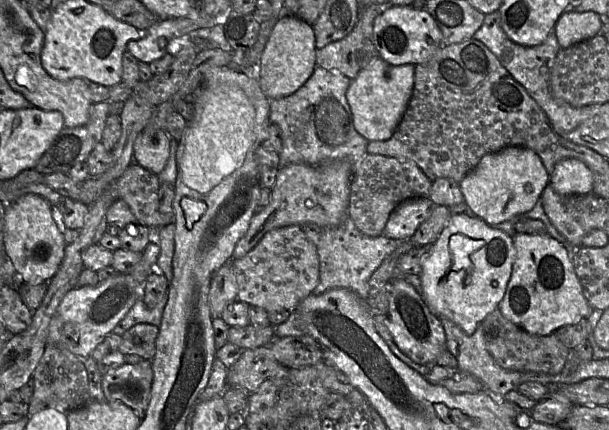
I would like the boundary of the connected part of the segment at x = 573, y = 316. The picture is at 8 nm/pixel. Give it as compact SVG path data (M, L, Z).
M516 233L513 237L516 257L505 294L498 305L502 315L529 334L550 336L562 327L587 320L593 308L587 302L575 273L573 253L549 235Z

